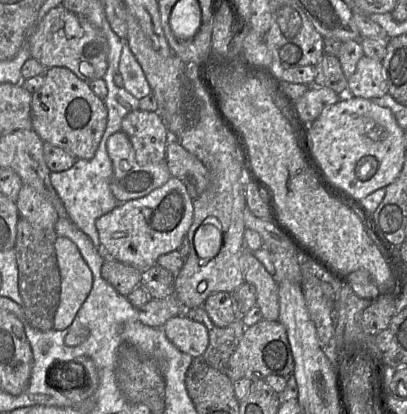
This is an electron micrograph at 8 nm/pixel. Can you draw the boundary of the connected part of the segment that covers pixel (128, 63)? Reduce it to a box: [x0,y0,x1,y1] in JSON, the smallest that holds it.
[118,43,151,99]

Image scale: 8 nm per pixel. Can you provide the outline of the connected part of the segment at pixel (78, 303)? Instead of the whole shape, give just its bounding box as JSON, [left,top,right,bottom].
[53,236,93,330]

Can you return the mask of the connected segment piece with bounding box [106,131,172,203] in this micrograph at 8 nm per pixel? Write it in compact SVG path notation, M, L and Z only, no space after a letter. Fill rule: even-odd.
M122 131L108 138L106 148L113 166L110 189L119 203L147 196L172 177L166 162L139 164L130 140Z

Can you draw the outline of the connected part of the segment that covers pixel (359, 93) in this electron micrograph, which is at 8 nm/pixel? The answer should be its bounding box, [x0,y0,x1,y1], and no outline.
[348,56,388,99]

